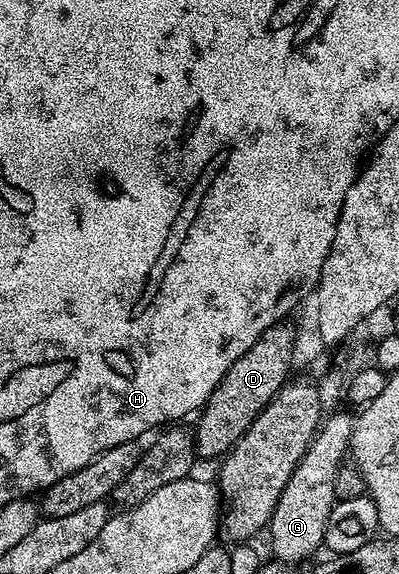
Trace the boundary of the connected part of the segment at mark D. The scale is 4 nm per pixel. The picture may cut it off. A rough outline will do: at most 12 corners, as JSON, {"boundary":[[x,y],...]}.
{"boundary":[[272,325],[219,381],[194,426],[199,458],[227,454],[293,368]]}

